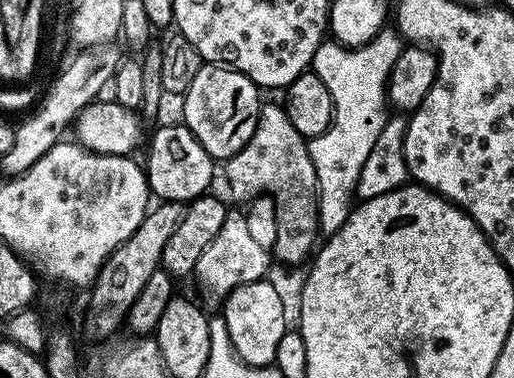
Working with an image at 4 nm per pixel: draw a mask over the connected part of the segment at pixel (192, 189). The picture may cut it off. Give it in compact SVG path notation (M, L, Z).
M184 125L178 127L161 127L153 135L153 140L149 143L149 160L144 160L145 175L149 179L150 192L158 200L171 203L188 204L190 201L206 194L213 183L213 166L215 160L204 151L203 145L199 143L192 132Z

